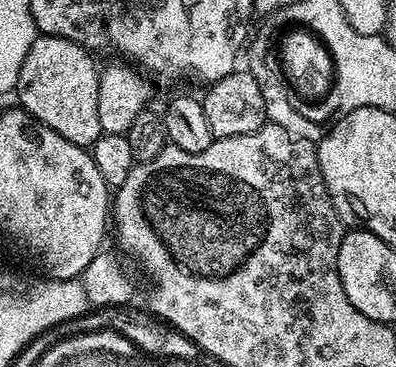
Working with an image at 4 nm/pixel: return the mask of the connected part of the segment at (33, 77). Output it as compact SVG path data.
M39 34L25 56L19 73L18 105L31 115L34 121L53 128L65 140L89 148L103 133L101 119L97 116L97 88L100 67L95 67L92 51L73 40L58 38L52 34Z

